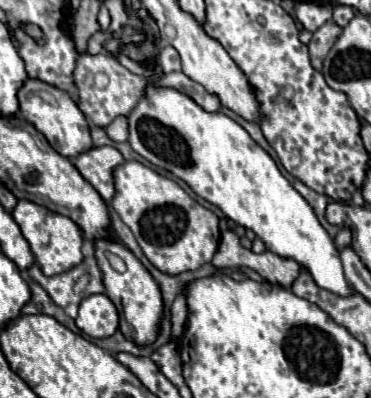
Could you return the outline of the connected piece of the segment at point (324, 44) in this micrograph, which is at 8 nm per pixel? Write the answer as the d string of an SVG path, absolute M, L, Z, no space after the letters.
M329 19L327 23L323 23L323 25L313 33L313 37L311 37L311 41L309 41L309 57L311 57L311 65L313 65L317 71L321 69L325 55L329 53L331 45L337 41L337 37L339 37L341 31L343 31L343 29L341 29L339 25L335 25L335 21Z

